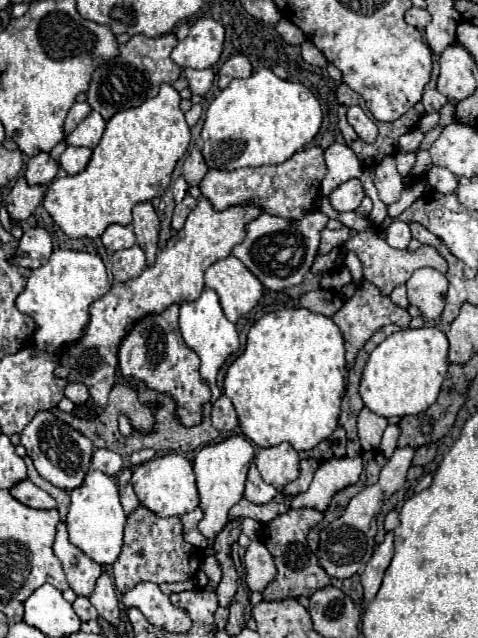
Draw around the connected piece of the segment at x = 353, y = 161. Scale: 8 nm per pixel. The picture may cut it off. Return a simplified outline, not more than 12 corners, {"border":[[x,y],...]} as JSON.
{"border":[[348,145],[324,151],[328,175],[320,185],[330,195],[362,175],[362,163]]}

